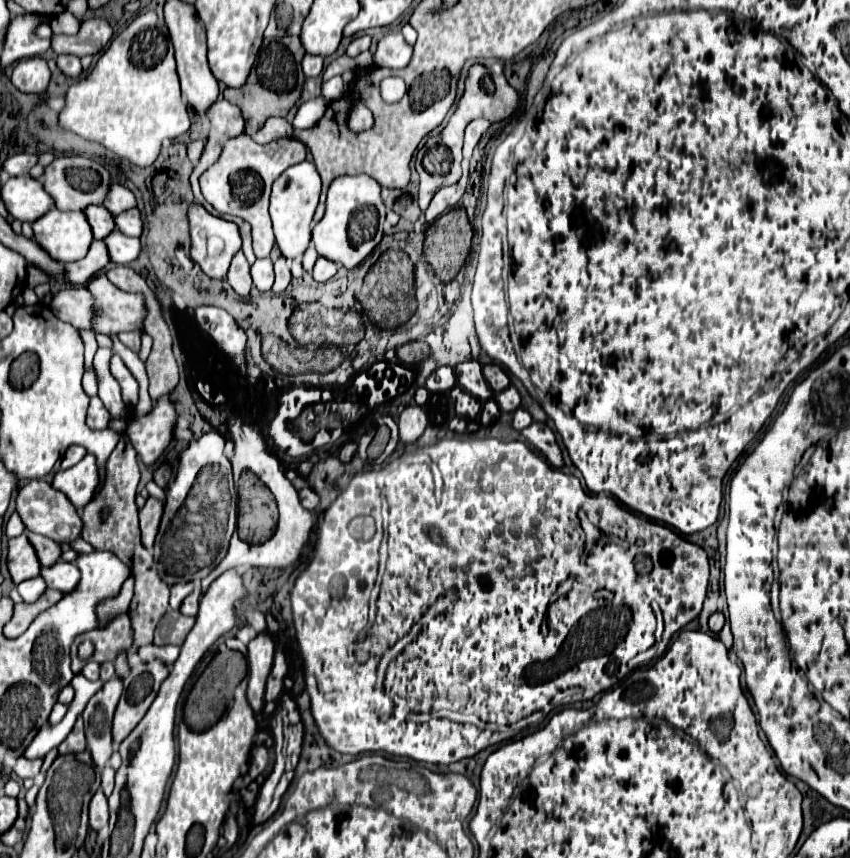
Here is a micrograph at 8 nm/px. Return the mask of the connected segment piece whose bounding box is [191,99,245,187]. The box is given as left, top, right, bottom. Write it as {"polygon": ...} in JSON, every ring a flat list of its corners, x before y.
{"polygon":[[219,99,209,109,207,117,211,121,211,131,209,131,209,137,205,143,203,157,191,175,193,187,195,187,195,181,201,177,201,173,219,159,227,139,233,139,233,137,239,137,245,133,245,119,241,115,241,109,237,105,231,105,227,99]]}

